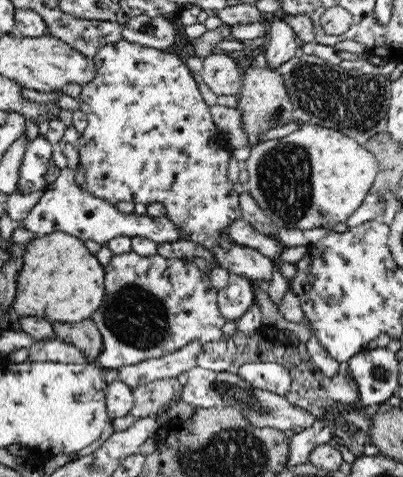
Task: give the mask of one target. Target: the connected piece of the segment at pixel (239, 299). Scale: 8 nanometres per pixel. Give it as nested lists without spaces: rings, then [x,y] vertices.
[[[231,274],[228,285],[217,290],[217,306],[226,321],[237,321],[254,303],[250,281],[244,276]]]

